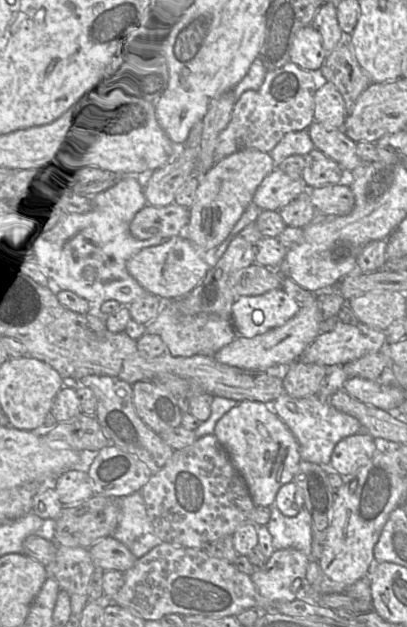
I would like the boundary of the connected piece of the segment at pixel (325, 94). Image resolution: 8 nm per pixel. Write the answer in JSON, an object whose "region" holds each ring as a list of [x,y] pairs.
{"region":[[[333,83],[319,86],[314,96],[314,121],[327,127],[343,128],[347,112],[342,95]]]}

